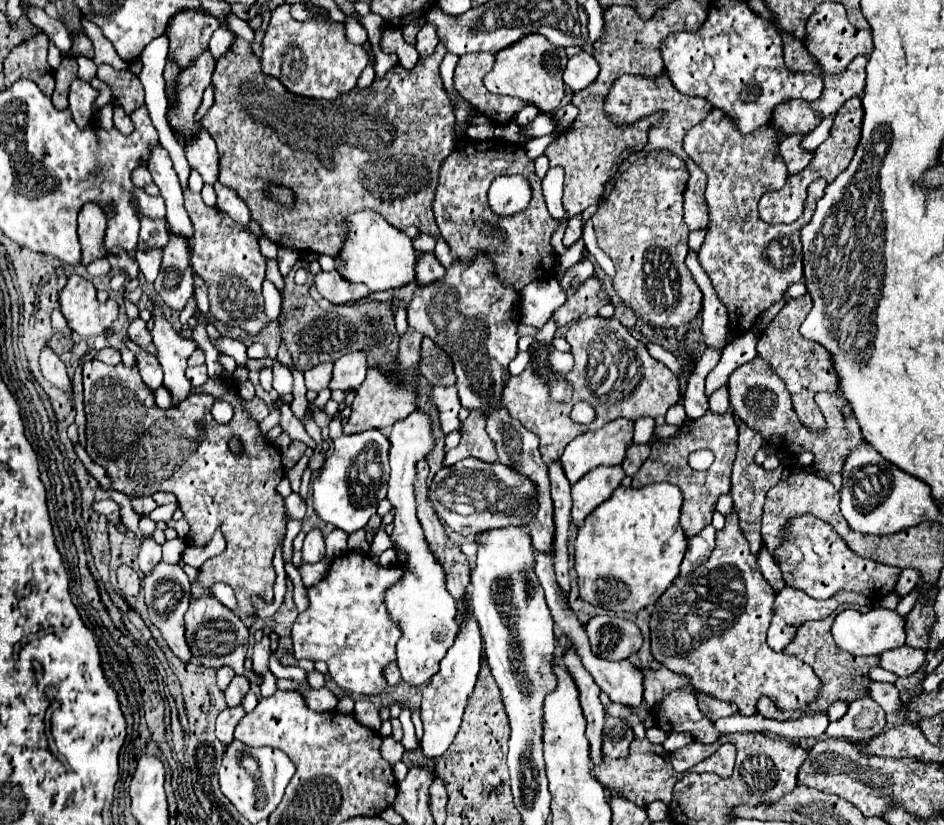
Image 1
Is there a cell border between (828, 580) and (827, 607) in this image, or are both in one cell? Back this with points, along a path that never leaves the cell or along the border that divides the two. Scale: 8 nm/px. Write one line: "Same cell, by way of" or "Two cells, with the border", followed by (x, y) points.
Two cells, with the border (785, 585), (803, 590), (814, 600), (829, 600), (838, 592), (846, 591), (864, 594), (864, 596), (867, 596), (874, 602)

